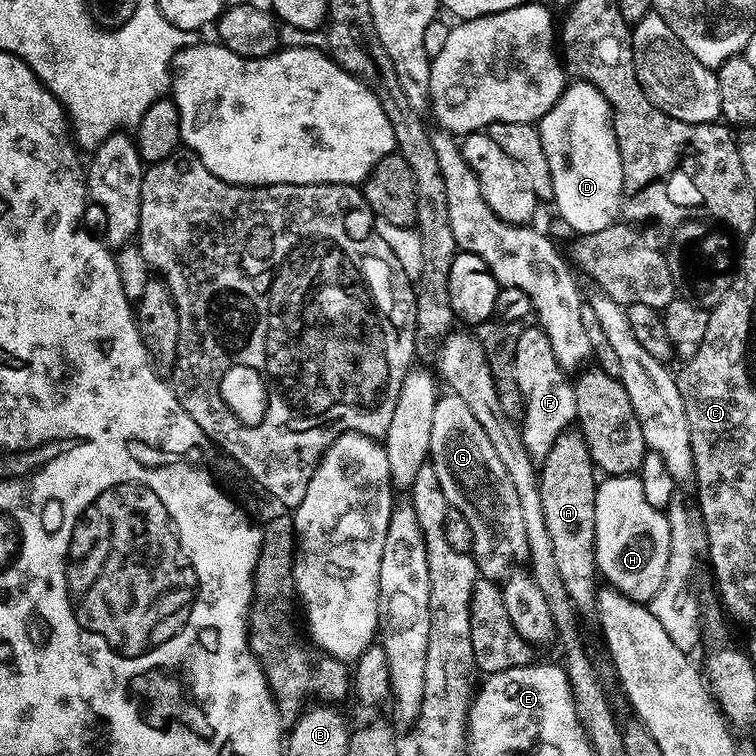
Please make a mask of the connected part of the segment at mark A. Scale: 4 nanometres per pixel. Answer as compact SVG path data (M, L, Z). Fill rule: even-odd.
M579 430L564 432L558 438L558 442L550 448L550 454L543 456L538 475L542 494L542 514L546 517L546 530L550 530L554 562L558 566L562 583L566 586L566 594L570 594L570 602L574 602L581 617L595 617L598 573L594 506L598 472L590 458L590 450L586 446L584 435Z

